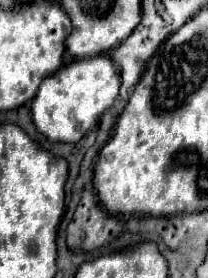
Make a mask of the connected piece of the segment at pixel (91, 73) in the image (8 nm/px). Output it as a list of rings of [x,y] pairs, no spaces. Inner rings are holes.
[[[101,54],[75,60],[41,82],[41,88],[31,104],[33,124],[51,142],[75,144],[97,124],[99,116],[113,106],[119,96],[119,84],[119,72],[109,56]]]

